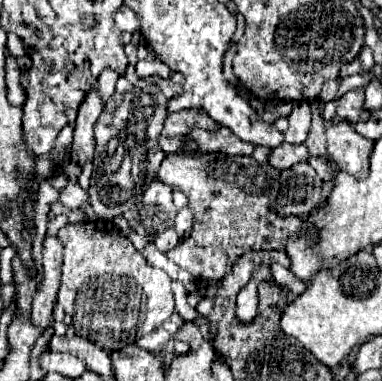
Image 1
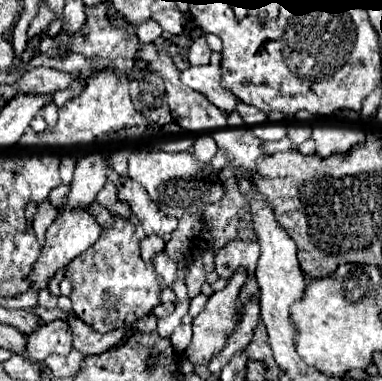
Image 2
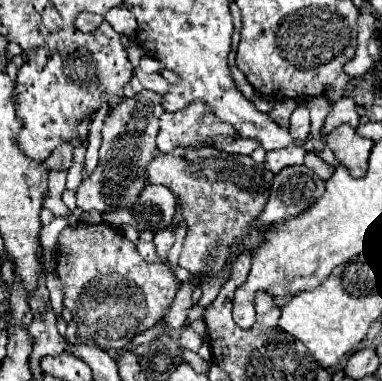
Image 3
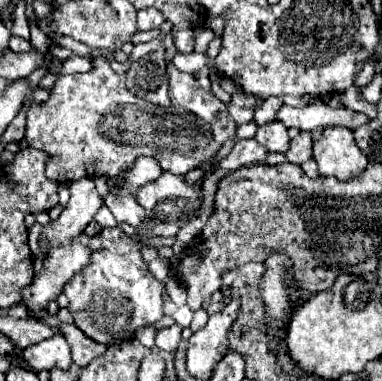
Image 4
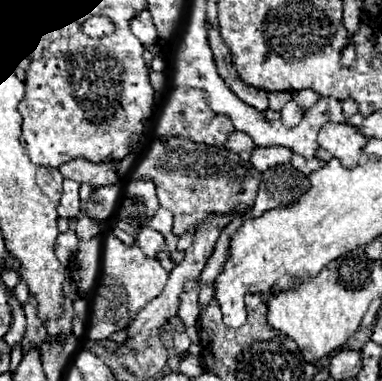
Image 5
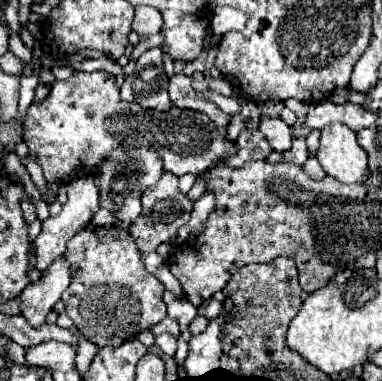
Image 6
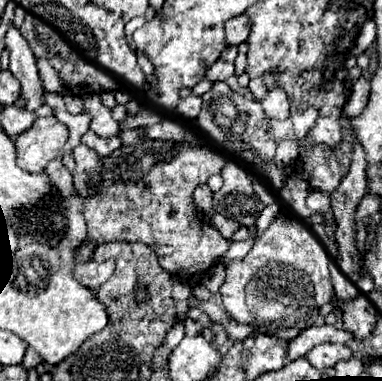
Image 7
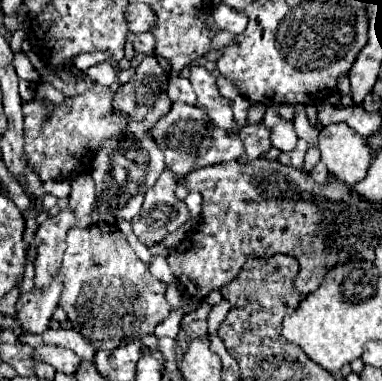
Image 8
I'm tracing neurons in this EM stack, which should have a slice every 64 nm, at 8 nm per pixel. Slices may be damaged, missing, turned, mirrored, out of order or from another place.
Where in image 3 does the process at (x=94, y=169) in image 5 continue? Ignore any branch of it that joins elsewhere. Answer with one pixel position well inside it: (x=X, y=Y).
(x=62, y=160)

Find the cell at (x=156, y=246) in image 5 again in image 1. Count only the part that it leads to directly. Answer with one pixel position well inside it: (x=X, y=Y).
(x=166, y=242)

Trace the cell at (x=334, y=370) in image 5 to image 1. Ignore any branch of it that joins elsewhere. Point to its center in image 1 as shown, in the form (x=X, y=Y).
(x=370, y=355)

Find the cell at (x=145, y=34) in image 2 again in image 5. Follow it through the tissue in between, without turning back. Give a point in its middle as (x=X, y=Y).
(x=142, y=27)

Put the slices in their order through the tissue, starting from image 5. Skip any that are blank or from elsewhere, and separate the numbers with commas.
5, 3, 1, 7, 8, 6, 4, 2

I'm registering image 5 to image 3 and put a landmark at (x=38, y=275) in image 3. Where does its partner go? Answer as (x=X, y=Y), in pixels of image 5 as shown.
(x=54, y=281)

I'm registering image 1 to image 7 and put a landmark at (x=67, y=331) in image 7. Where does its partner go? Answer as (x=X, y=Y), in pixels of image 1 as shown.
(x=319, y=336)

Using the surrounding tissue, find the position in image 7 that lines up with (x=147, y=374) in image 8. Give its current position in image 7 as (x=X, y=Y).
(x=245, y=362)

